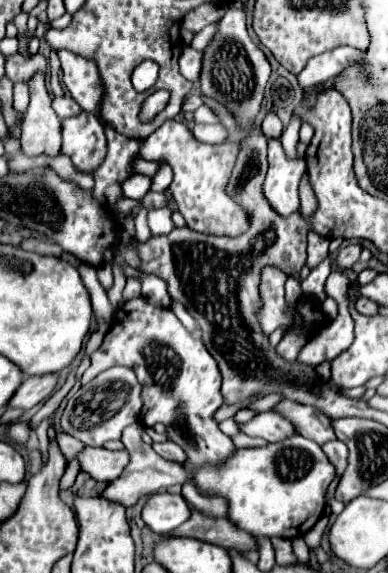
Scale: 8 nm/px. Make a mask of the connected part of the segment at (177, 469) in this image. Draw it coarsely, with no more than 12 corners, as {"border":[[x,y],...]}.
{"border":[[130,424],[122,442],[130,462],[100,496],[124,508],[184,484],[182,464],[160,458]]}

